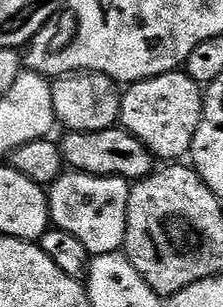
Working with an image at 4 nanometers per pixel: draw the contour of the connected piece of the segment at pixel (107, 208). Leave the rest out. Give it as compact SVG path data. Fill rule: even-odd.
M63 172L49 186L50 219L57 228L76 235L91 258L117 253L125 246L131 182L125 177L98 177L95 173Z

